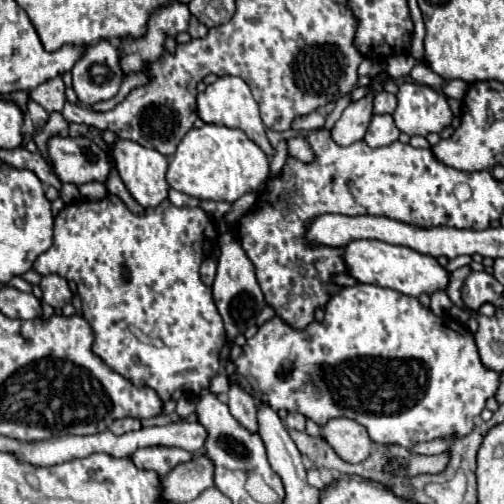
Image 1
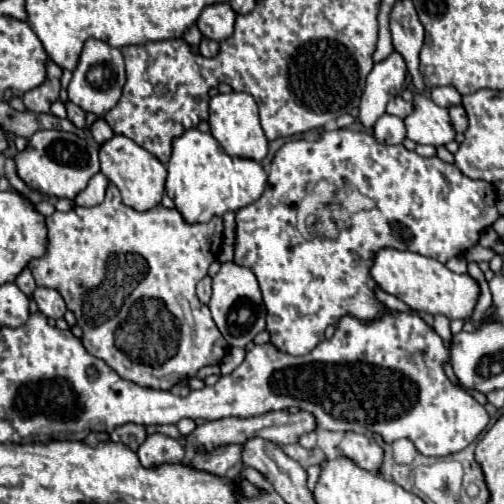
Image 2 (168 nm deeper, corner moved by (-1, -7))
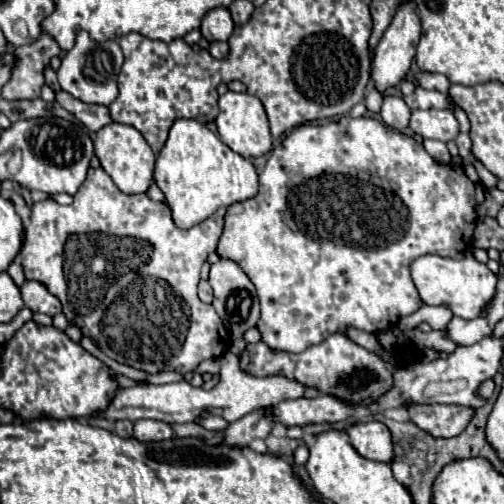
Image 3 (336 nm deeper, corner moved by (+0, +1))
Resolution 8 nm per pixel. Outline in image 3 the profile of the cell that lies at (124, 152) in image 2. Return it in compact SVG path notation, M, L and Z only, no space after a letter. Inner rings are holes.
M118 122L106 124L104 128L100 128L96 132L94 152L96 152L102 168L110 174L110 178L122 192L126 192L126 194L146 192L148 186L154 182L152 176L154 176L156 156L152 152L152 148L148 146L148 142L144 140L144 136L134 126L126 126L126 124L118 124Z

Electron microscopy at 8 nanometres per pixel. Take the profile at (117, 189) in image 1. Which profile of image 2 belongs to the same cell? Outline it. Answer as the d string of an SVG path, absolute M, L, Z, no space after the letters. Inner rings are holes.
M67 102L65 104L67 106L67 116L69 116L69 120L77 126L77 128L85 128L85 118L87 118L87 114L79 108L79 106L75 106L75 104L71 104L71 102Z

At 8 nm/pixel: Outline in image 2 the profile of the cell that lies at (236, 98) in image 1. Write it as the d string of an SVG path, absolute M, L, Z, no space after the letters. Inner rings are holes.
M229 92L213 96L209 102L209 128L221 144L221 148L231 156L243 156L257 162L261 162L267 156L267 138L259 124L257 104L247 92Z

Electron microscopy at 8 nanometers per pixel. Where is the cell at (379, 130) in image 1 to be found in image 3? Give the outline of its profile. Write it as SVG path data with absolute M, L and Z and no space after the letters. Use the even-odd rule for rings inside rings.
M386 96L380 116L384 124L388 124L394 130L404 130L410 122L410 108L400 96Z

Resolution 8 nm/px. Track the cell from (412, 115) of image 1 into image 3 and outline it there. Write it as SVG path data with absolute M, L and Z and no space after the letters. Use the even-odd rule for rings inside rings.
M412 110L410 128L422 138L450 142L458 136L460 126L450 110Z

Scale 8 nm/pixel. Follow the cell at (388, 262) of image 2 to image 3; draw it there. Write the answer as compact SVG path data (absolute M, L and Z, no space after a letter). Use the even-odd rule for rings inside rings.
M470 252L462 258L440 258L440 256L420 256L412 262L412 278L420 292L424 304L446 306L454 316L464 320L474 320L478 316L486 316L486 308L496 296L498 274L490 272L486 264L478 262Z

